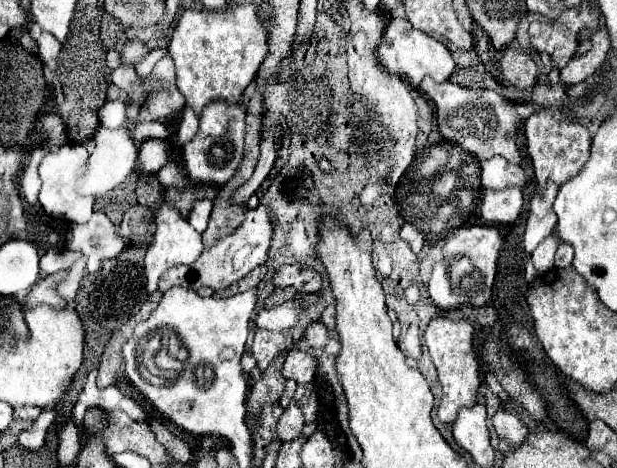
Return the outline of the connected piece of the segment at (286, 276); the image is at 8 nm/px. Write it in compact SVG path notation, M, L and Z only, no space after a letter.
M285 265L275 269L273 285L277 289L295 287L297 293L317 293L321 289L321 277L317 271L305 267L305 265Z

